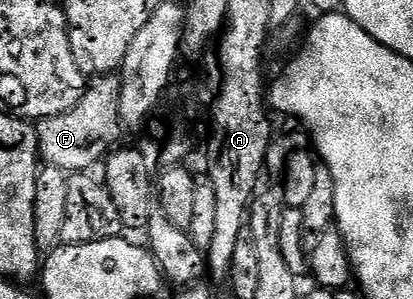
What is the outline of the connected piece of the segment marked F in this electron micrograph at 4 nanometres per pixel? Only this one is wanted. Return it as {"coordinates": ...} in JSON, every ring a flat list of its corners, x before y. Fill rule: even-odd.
{"coordinates":[[114,74,100,75,87,84,87,91,65,113,45,117,34,124,39,142,39,153,44,164,59,167,66,173,87,173,94,163,102,164,112,150,111,142,121,131,119,121,119,80]]}

